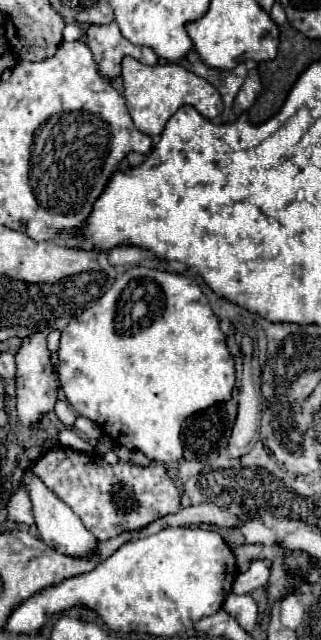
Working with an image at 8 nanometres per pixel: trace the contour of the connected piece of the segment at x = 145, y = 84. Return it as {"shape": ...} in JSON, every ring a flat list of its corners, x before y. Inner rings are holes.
{"shape":[[124,58,122,80,124,80,124,98,128,104,128,112,136,128,148,136,158,136,164,130,164,124,168,122,168,118,184,104,194,106,208,120,218,118,218,114,222,112,220,92,204,78,196,76,194,72,174,62,160,62,160,64,148,66,134,58],[214,96,216,96,216,104,214,104]]}

